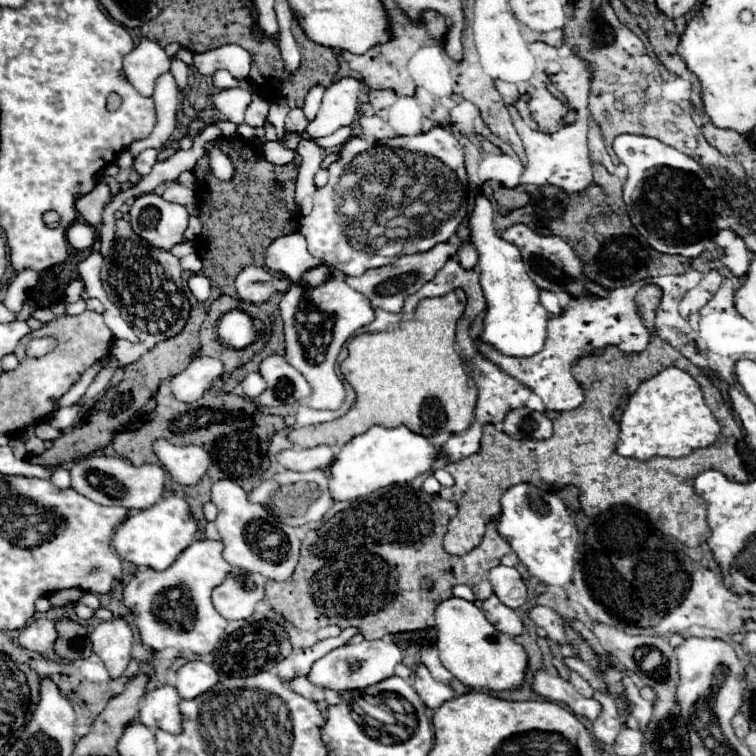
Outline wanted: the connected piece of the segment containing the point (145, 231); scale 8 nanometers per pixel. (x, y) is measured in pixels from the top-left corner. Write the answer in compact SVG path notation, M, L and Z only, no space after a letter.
M147 193L131 205L131 225L139 237L147 239L159 249L171 249L183 243L189 213L183 205L169 203L157 193Z

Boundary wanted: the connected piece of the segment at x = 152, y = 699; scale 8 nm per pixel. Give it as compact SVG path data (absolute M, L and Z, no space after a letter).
M165 685L149 691L141 701L139 721L149 729L163 729L167 733L181 733L181 711L179 693L175 687Z

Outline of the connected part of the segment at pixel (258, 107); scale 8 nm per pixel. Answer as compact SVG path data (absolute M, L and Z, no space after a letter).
M255 93L251 105L249 105L247 111L245 111L245 123L247 123L249 127L263 127L265 117L267 117L267 109L269 109L269 103Z

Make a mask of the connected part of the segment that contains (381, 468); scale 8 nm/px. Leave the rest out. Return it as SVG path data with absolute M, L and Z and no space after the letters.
M375 425L367 433L353 437L337 451L333 463L327 467L329 493L335 501L351 501L393 483L409 483L431 469L437 451L439 447L433 447L427 437L411 433L407 427L385 429Z

